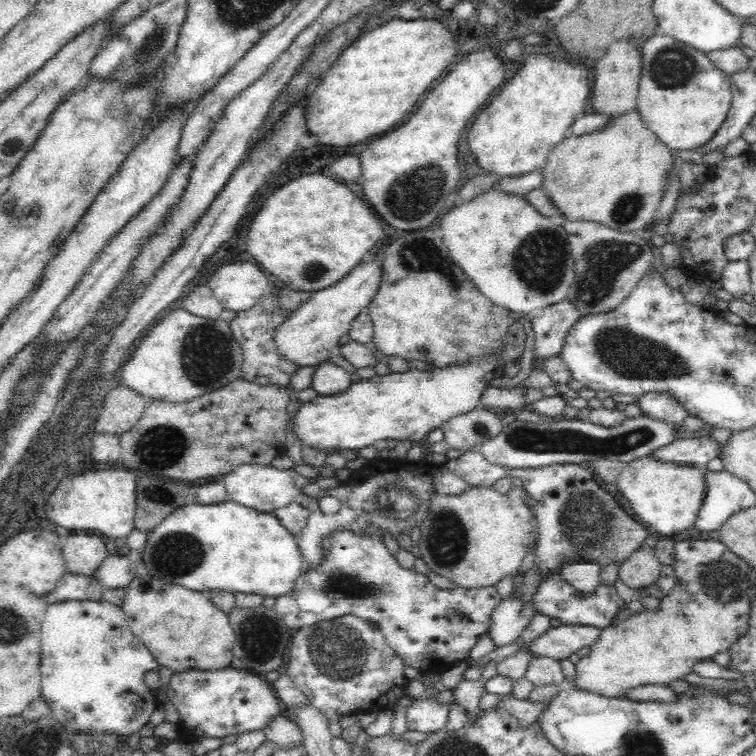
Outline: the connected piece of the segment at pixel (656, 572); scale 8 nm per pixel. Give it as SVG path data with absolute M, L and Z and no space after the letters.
M644 546L630 554L619 565L619 578L630 588L639 589L656 584L660 576L660 560L655 556L655 550Z

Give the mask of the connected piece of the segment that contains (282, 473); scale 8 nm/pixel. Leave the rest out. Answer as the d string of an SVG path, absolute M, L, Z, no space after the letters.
M243 464L222 477L229 499L248 508L263 513L272 513L273 510L288 506L310 480L300 476L294 469L278 469L274 466L259 466L256 464Z

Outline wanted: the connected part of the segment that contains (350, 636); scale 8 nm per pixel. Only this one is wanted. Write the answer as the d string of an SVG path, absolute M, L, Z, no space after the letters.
M347 614L330 621L318 621L316 624L300 627L295 629L293 634L285 655L283 672L291 678L294 686L308 697L307 702L325 715L333 737L341 736L343 729L339 722L343 716L392 708L406 694L407 683L410 680L404 675L405 664L390 648L383 631L376 625Z

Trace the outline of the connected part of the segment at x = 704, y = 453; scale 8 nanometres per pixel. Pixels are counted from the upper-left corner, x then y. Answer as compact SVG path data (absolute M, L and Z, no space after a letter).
M702 436L702 438L677 439L649 456L662 462L688 463L704 469L709 461L722 454L722 450L724 446L720 446L710 436Z

